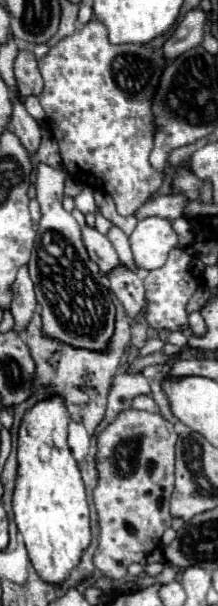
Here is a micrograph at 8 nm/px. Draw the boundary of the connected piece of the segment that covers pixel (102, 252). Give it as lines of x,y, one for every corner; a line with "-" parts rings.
74,210
72,216
76,218
76,222
82,228
82,240
84,240
84,246
88,250
88,256
98,264
98,268
100,268
102,274
108,274
110,268
116,268
118,262
120,262
118,254
116,254
116,250
112,246
112,242
104,234
100,234
96,228
88,226
86,220
84,220
86,216
80,210

